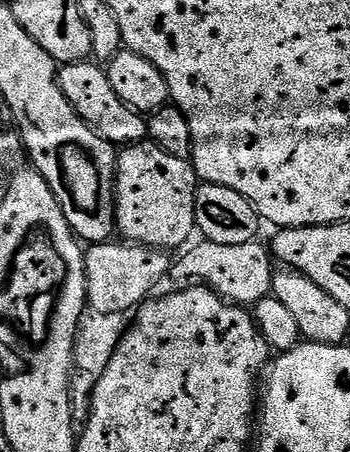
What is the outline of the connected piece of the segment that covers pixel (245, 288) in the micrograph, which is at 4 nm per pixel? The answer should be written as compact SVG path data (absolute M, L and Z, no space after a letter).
M207 240L201 243L179 261L175 261L171 269L173 279L180 278L184 284L195 282L209 287L222 299L239 306L253 306L271 295L274 285L274 260L269 249L261 245L261 241L245 243L244 246L222 246Z

